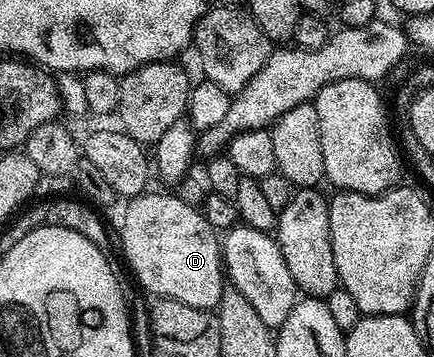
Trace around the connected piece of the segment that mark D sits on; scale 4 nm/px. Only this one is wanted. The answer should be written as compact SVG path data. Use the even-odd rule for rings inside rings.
M146 193L132 196L126 203L129 204L125 207L125 220L121 223L121 243L119 239L119 247L125 250L125 259L129 262L129 267L133 270L134 277L150 291L150 296L183 301L183 305L191 305L195 309L203 309L204 311L213 311L221 299L222 291L227 286L227 275L223 270L223 243L219 238L217 228L212 227L205 220L204 214L188 198L180 199L177 195L152 195L152 193Z

